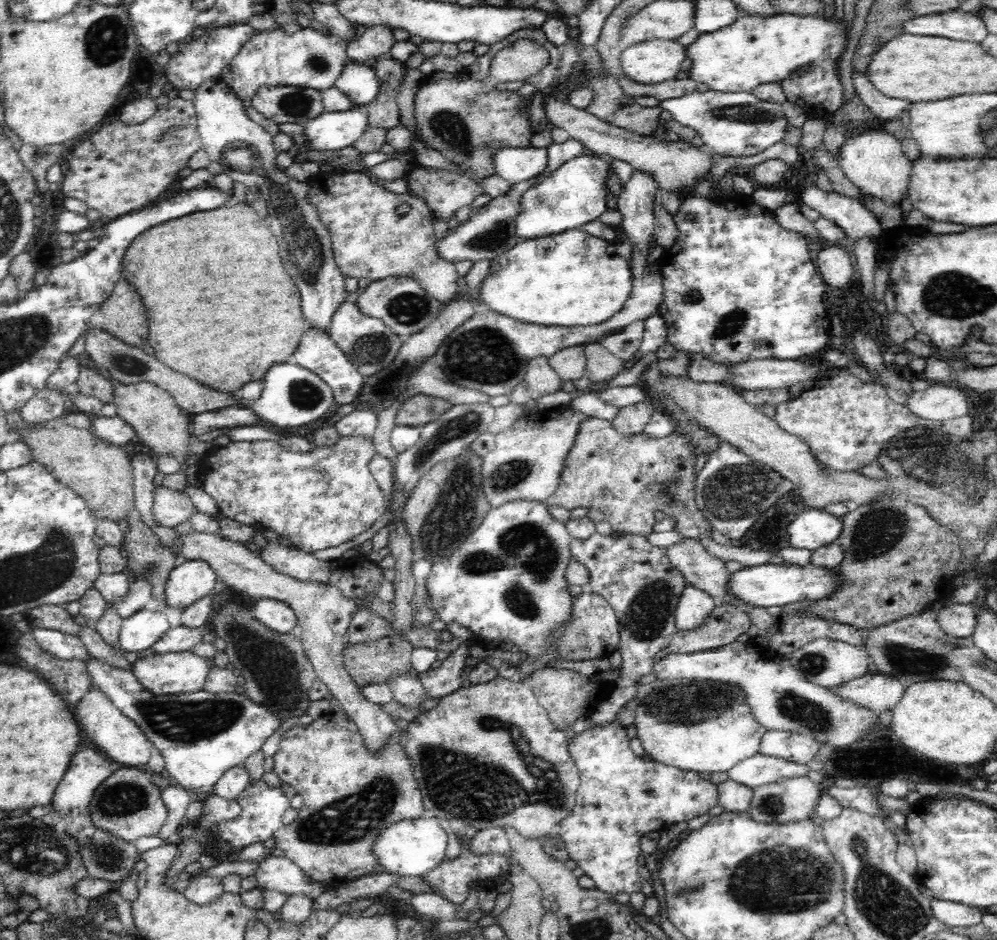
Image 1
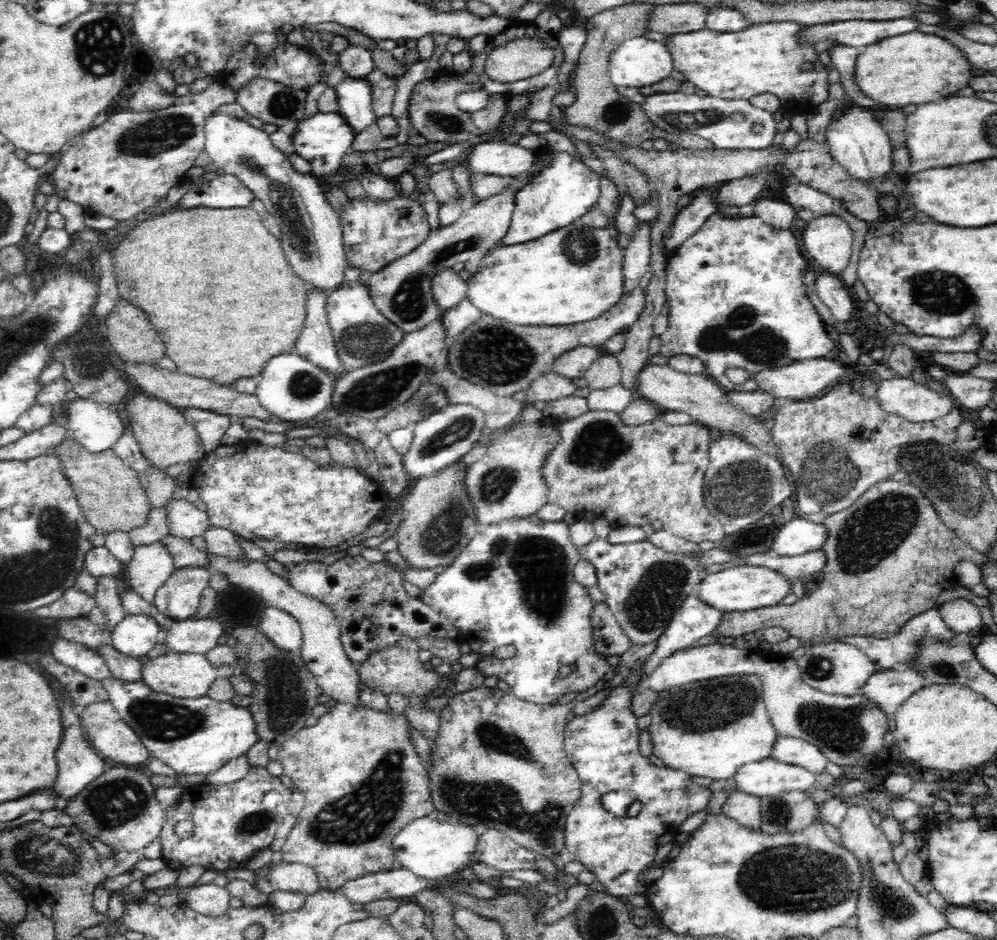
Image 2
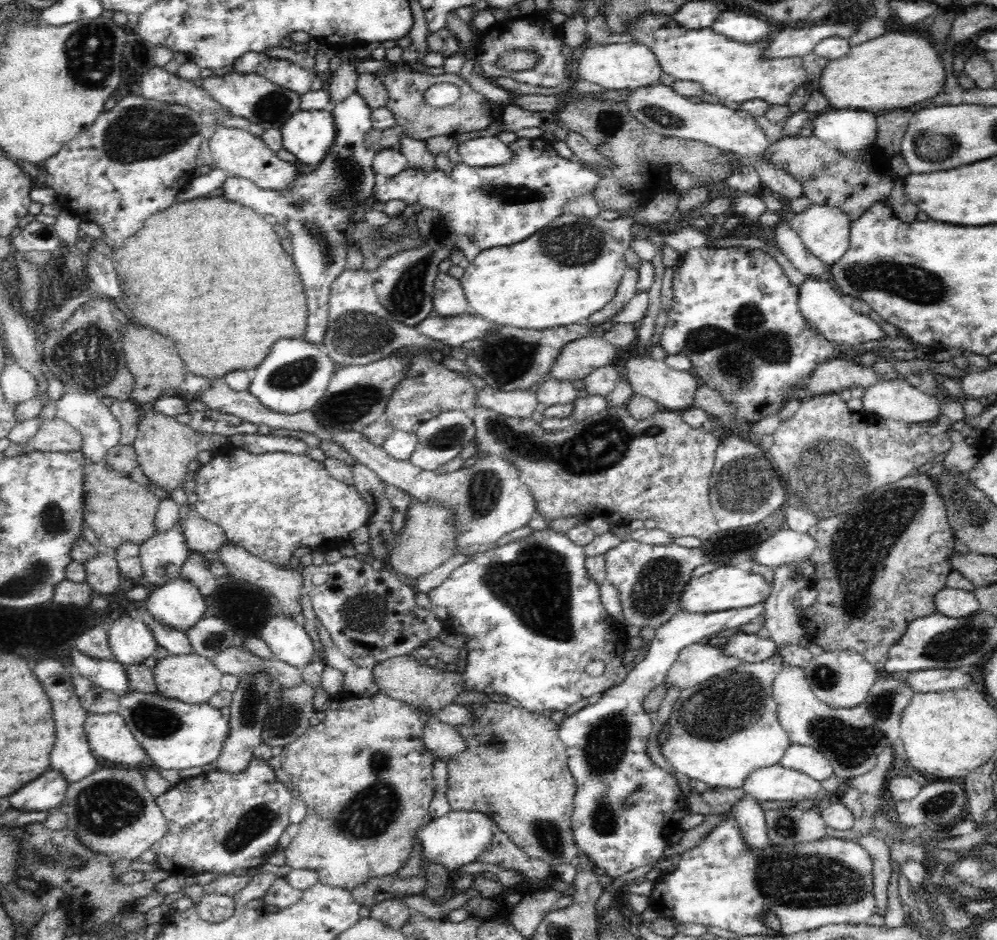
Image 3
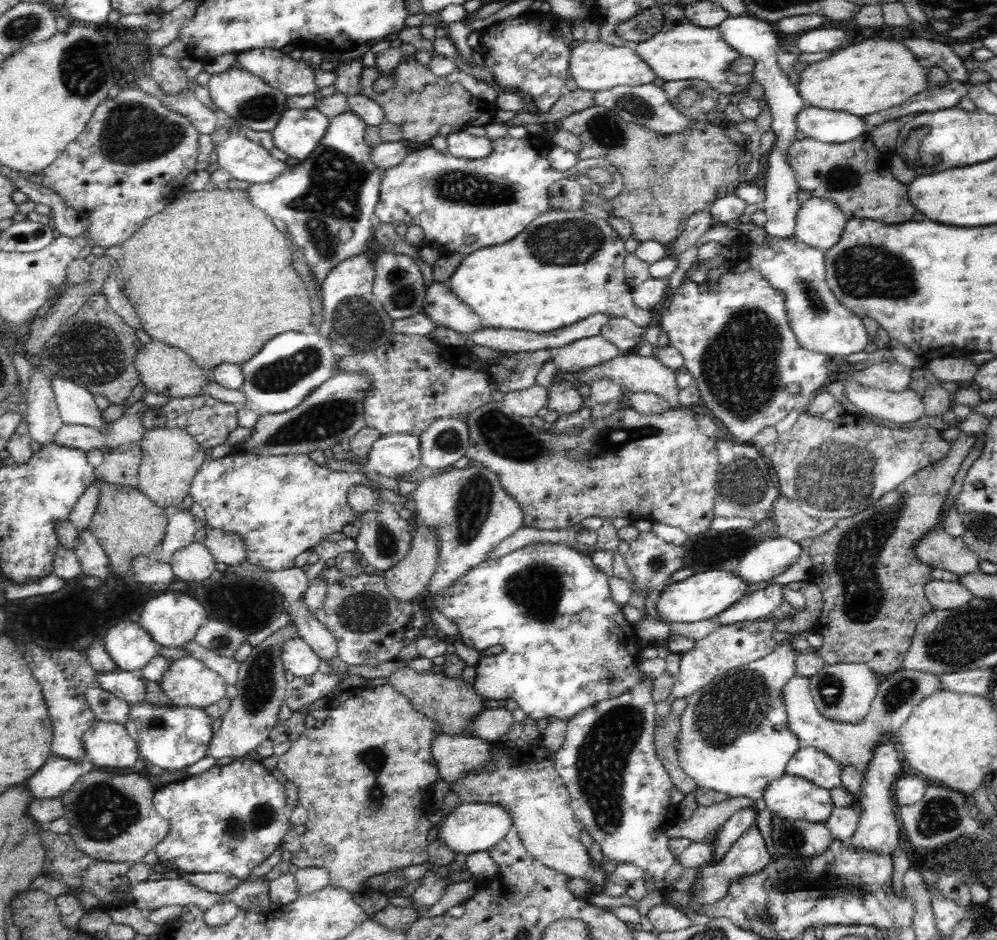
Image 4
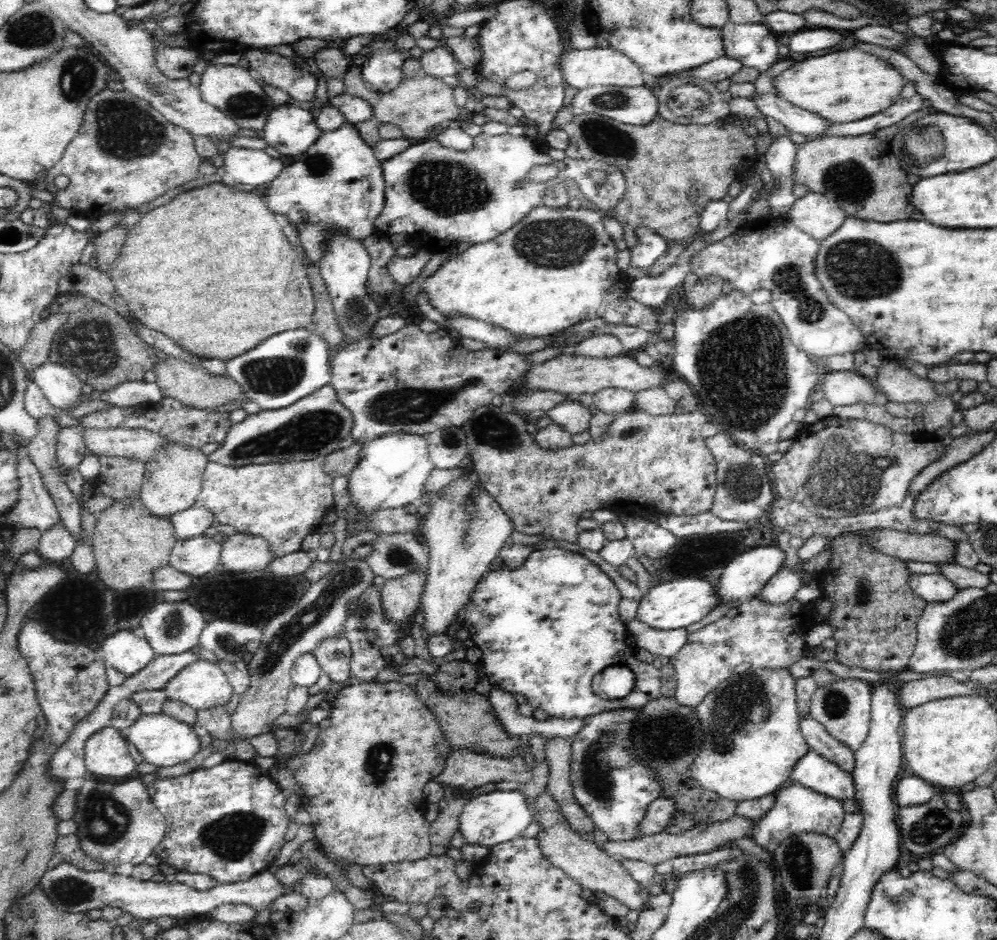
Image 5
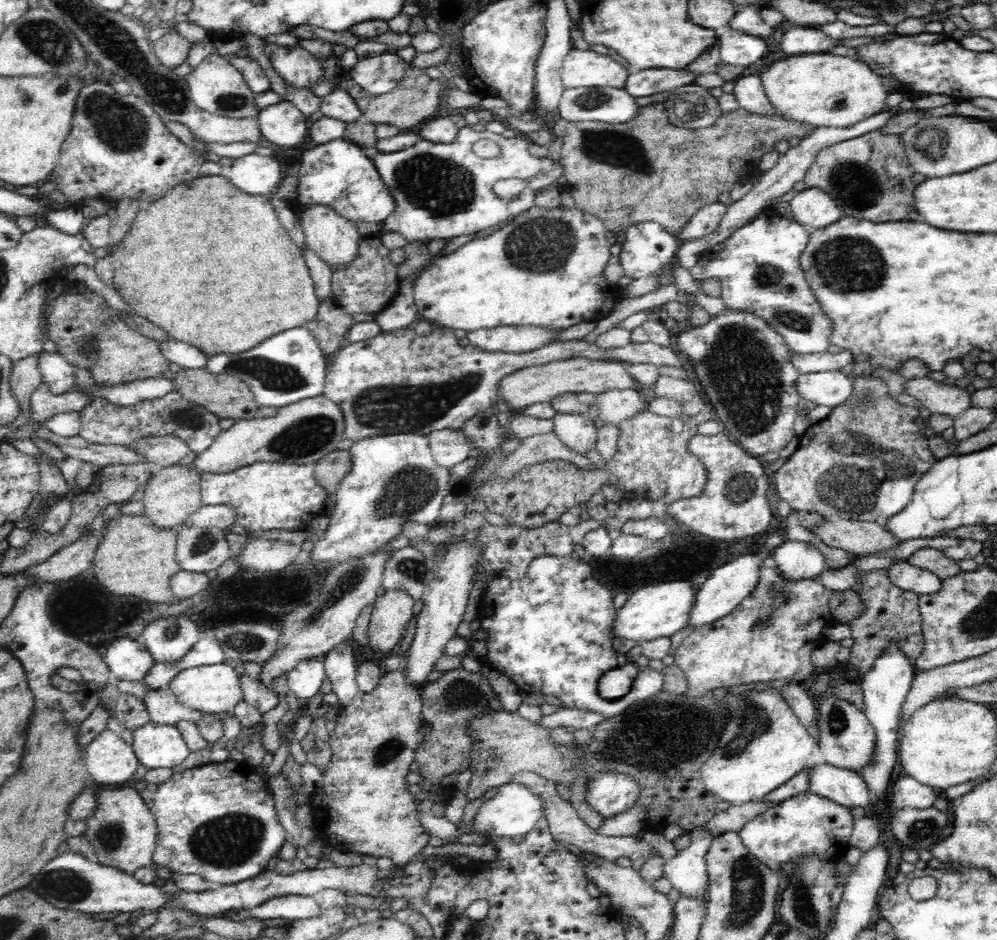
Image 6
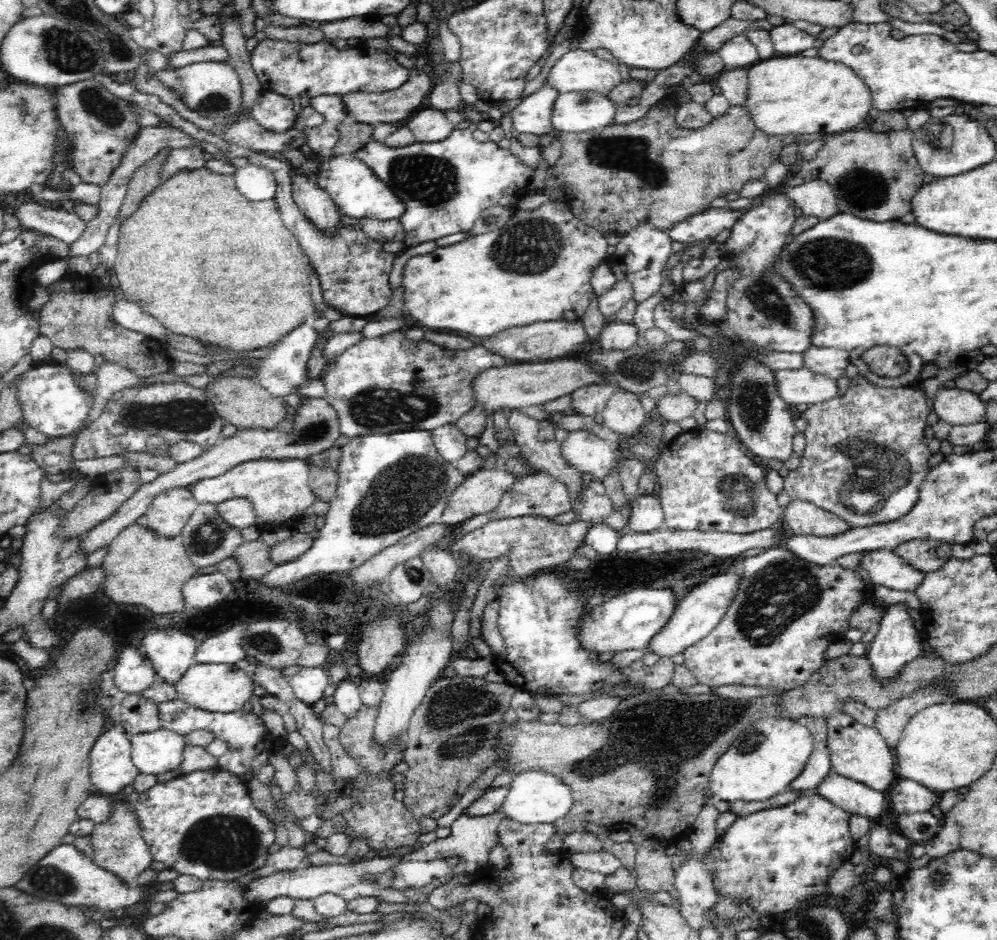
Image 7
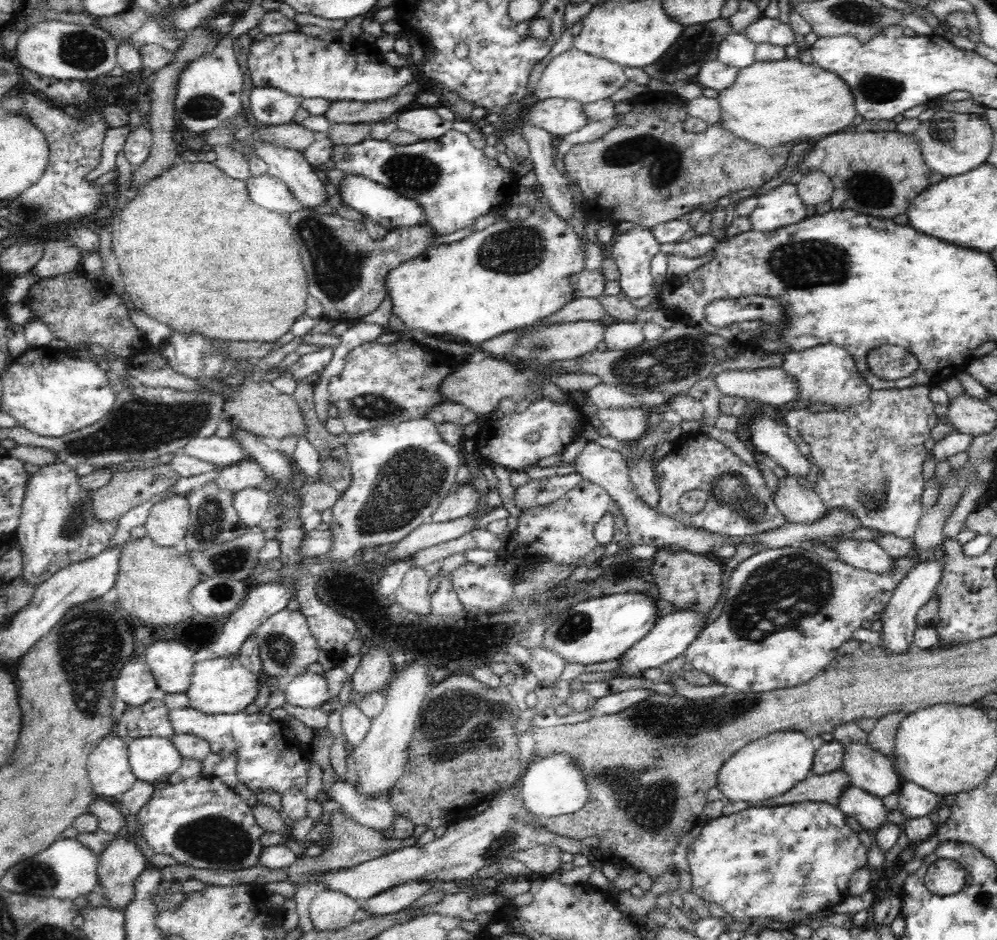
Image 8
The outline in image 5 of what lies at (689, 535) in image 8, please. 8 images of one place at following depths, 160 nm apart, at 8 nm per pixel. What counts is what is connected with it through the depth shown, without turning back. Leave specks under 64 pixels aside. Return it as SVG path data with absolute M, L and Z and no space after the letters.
M568 399L546 412L552 423L560 423L570 434L580 434L589 429L590 410L578 399Z

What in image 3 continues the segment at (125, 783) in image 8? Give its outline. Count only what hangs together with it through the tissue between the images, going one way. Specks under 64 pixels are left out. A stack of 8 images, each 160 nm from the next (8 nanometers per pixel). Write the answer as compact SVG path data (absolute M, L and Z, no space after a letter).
M118 711L87 714L85 733L92 754L123 766L136 766L144 760L146 751L134 738L125 719Z

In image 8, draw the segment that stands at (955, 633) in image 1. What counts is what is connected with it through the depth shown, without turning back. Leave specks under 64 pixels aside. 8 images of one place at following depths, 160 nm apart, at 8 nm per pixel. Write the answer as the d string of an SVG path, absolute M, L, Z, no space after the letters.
M844 540L836 546L834 555L854 568L874 573L875 576L890 576L896 570L892 555L876 541Z

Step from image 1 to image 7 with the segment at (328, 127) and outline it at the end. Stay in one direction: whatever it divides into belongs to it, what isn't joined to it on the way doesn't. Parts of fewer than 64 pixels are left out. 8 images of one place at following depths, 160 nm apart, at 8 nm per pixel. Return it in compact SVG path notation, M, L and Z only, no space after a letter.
M262 92L251 107L251 118L272 133L282 133L297 123L294 101L287 96Z

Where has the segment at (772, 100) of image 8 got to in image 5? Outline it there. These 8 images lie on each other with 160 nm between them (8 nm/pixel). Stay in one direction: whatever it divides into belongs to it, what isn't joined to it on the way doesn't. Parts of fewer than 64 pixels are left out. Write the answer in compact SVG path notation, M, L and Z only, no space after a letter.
M839 48L822 56L800 58L773 82L780 96L830 123L844 123L882 113L896 104L907 80L889 63L861 49Z

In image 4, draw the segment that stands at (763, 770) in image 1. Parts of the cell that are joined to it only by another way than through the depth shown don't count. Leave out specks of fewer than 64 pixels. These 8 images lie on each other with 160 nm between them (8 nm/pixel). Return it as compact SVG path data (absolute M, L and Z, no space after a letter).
M788 773L767 782L763 801L774 818L780 819L806 819L825 824L835 810L830 790Z

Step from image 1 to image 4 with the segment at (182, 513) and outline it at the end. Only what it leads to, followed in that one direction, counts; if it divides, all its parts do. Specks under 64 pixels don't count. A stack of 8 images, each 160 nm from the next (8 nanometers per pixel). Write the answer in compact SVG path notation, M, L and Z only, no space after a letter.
M204 527L198 540L210 550L216 562L226 566L240 566L246 562L246 549L243 548L242 537L236 533L222 529Z

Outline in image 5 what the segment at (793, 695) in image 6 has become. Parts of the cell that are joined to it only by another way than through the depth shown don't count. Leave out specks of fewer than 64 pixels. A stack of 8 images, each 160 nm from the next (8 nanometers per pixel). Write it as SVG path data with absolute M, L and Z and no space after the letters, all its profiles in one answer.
M810 716L799 721L801 733L812 750L838 764L842 770L852 773L855 767L854 752L848 750L841 742L838 742L820 721Z

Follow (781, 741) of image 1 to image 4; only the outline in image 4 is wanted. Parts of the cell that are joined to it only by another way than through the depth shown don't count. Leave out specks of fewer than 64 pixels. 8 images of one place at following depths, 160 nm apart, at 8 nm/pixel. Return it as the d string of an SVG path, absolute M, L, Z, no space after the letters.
M799 747L788 760L786 772L809 779L810 782L825 790L843 786L842 769L839 768L838 762L814 747Z

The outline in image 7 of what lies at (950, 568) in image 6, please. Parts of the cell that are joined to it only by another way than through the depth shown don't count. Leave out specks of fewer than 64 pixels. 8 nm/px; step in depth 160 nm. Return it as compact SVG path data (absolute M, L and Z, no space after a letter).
M916 540L899 544L893 551L924 573L938 570L952 557L952 545L944 541Z

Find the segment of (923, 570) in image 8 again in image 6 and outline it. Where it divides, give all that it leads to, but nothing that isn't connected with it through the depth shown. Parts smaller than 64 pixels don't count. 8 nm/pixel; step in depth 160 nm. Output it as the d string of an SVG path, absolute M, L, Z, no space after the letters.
M890 648L884 656L880 656L873 662L873 668L863 674L859 681L864 693L865 715L874 727L875 740L871 758L858 768L859 776L862 776L863 784L866 784L868 793L872 792L878 800L884 798L884 792L890 782L892 768L896 766L898 752L896 752L896 736L901 724L901 706L905 701L912 681L916 676L913 659L903 656L902 652Z

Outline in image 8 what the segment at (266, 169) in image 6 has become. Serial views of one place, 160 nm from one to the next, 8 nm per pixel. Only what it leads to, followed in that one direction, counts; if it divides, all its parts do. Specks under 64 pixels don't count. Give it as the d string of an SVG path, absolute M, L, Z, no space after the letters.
M272 174L260 176L248 175L246 178L247 196L258 206L278 214L289 215L291 211L300 210L301 206L291 196L290 189L284 181Z

